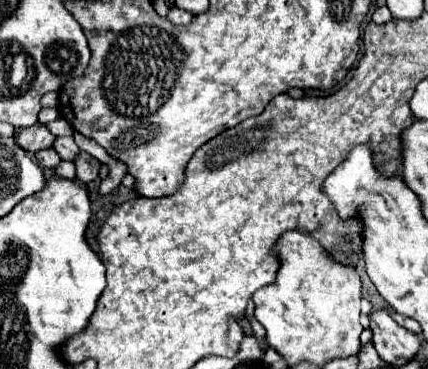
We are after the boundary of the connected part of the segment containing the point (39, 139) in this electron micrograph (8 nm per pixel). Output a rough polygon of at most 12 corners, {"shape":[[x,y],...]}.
{"shape":[[46,124],[16,130],[16,142],[26,152],[50,148],[54,142]]}

